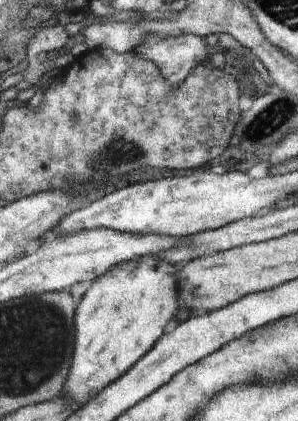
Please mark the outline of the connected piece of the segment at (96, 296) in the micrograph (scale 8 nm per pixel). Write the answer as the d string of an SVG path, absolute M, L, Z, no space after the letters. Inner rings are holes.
M148 255L124 262L94 280L78 304L74 322L77 328L76 354L66 378L66 398L74 402L88 402L108 388L122 374L126 374L164 334L166 324L176 315L178 302L178 276L180 266Z

